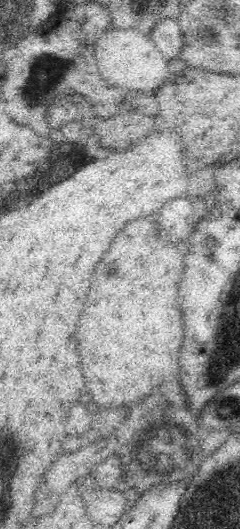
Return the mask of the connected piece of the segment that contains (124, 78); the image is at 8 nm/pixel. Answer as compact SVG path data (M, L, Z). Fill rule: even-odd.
M109 27L98 39L95 58L102 77L116 87L148 91L162 85L168 77L168 61L151 39L136 29Z

